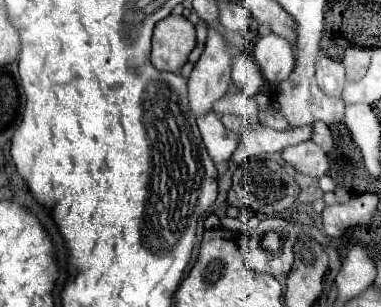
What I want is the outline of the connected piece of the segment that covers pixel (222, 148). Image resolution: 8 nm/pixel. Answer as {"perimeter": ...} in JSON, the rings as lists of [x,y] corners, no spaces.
{"perimeter":[[[213,112],[199,118],[197,126],[199,126],[199,132],[201,132],[203,144],[209,152],[209,156],[211,156],[211,160],[215,162],[215,166],[229,162],[233,152],[239,146],[239,136],[235,132],[227,130],[223,126],[223,122]]]}

